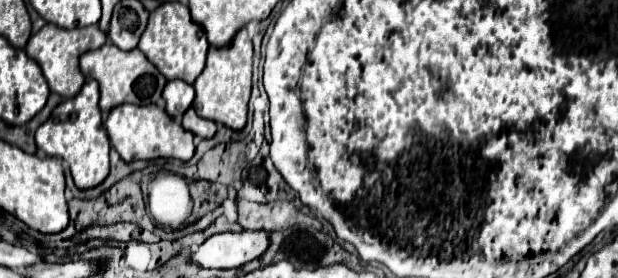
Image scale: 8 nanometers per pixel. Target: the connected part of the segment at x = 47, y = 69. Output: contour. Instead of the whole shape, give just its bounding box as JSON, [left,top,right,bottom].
[26,24,108,98]

